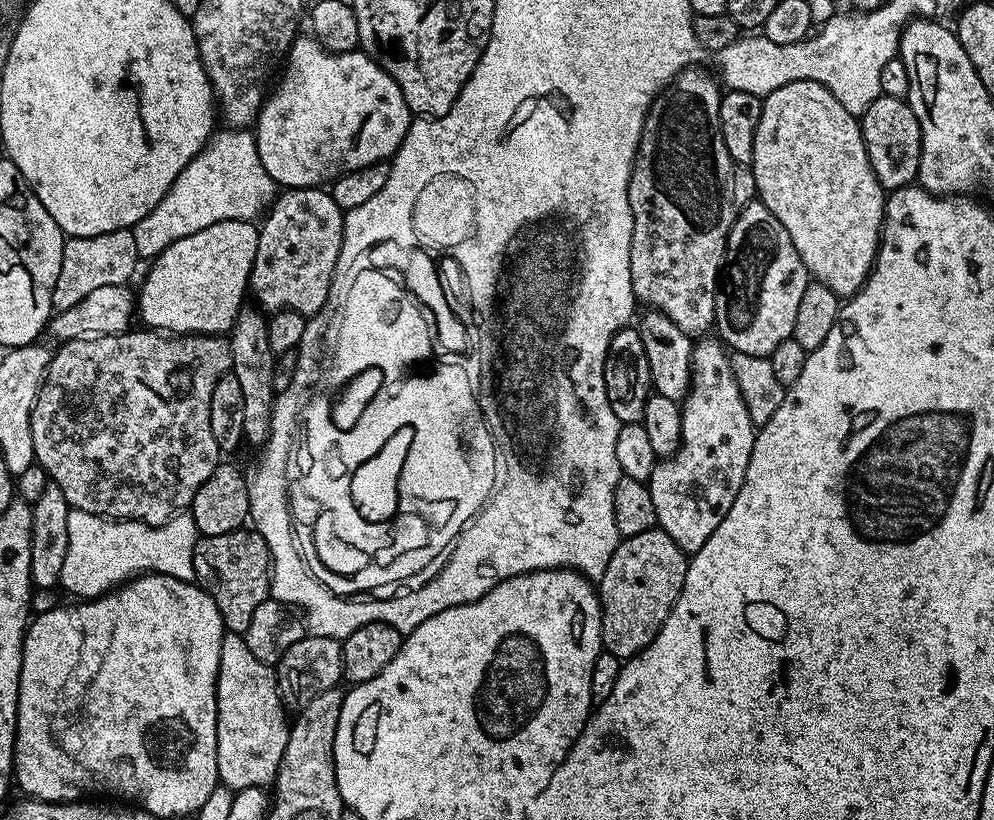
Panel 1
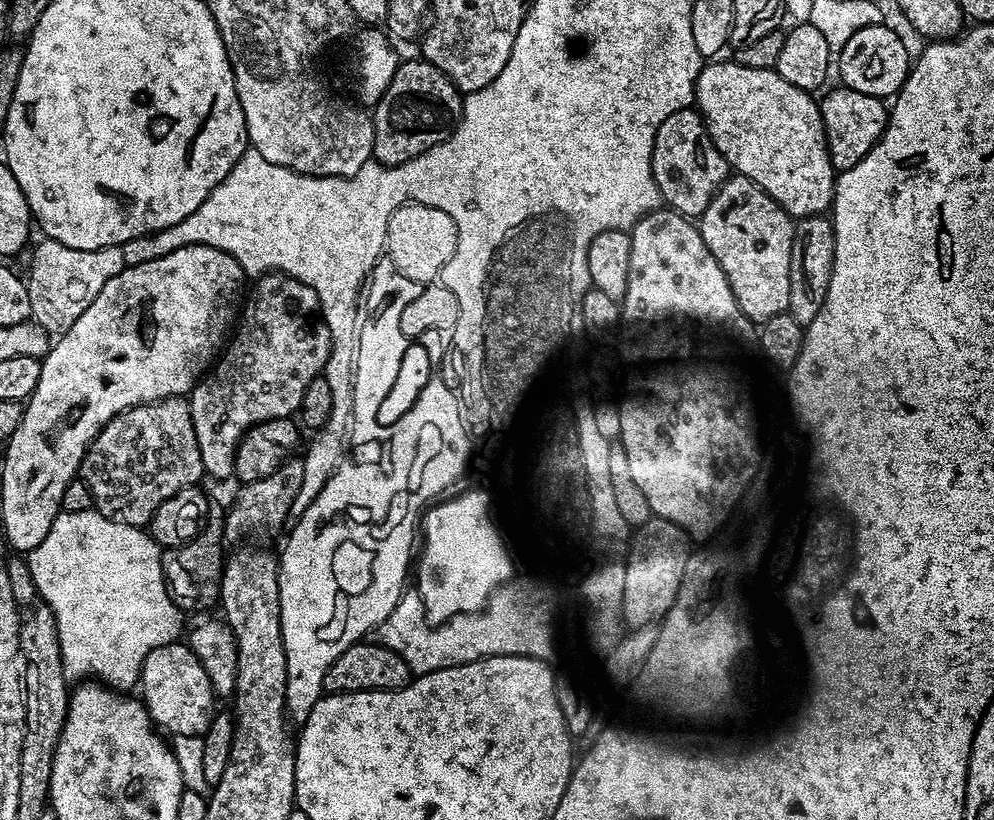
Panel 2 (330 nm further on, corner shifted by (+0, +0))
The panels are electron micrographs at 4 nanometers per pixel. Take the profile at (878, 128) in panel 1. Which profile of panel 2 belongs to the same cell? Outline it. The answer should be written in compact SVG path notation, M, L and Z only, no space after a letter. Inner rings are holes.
M843 86L835 87L829 87L823 93L824 100L822 96L819 106L830 162L837 173L841 173L850 170L850 166L858 166L858 162L862 162L862 158L866 158L866 154L870 154L872 147L880 141L880 136L888 125L890 108L881 97L858 94L858 90L850 90Z

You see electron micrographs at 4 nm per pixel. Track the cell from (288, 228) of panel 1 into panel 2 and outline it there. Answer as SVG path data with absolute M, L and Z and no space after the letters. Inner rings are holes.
M273 271L259 277L253 284L256 285L243 301L238 323L226 347L208 371L197 380L196 387L187 397L190 418L194 422L194 438L198 440L198 454L202 456L202 466L205 473L216 480L224 480L233 475L236 446L254 425L299 413L306 386L323 373L328 361L328 351L332 348L330 330L320 315L318 294L314 294L310 286L298 282L293 276Z

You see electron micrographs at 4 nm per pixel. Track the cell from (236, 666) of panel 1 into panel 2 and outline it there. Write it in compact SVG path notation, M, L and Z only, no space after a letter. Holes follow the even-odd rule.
M177 642L150 650L150 654L146 654L146 662L140 667L139 688L152 723L169 737L203 736L212 725L218 697L212 691L206 670L187 643Z

